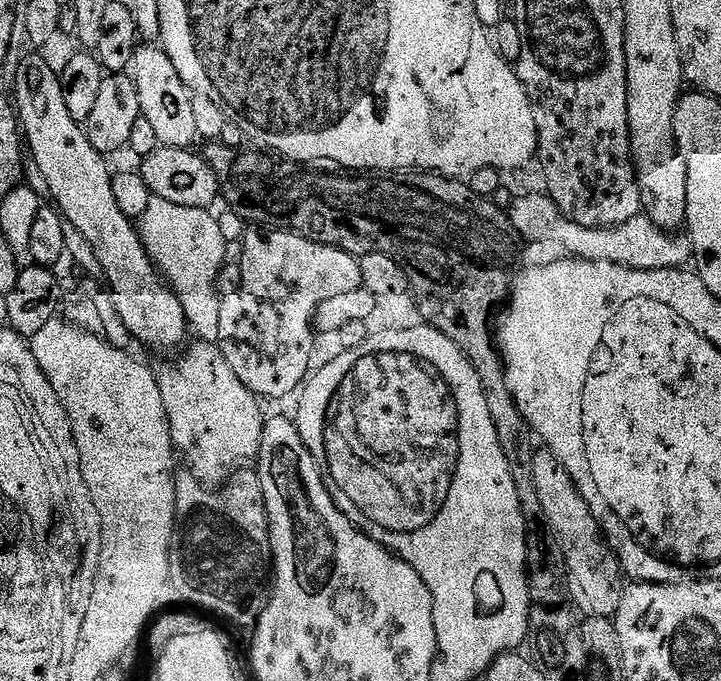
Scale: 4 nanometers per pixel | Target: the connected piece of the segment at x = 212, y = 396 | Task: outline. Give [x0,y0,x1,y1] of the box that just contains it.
[158,343,266,490]

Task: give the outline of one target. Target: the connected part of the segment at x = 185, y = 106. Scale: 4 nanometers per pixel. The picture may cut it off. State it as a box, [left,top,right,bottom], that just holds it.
[130,47,197,148]

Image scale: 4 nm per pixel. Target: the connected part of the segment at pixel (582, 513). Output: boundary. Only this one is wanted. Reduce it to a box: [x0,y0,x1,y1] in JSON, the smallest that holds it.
[532,451,626,617]

